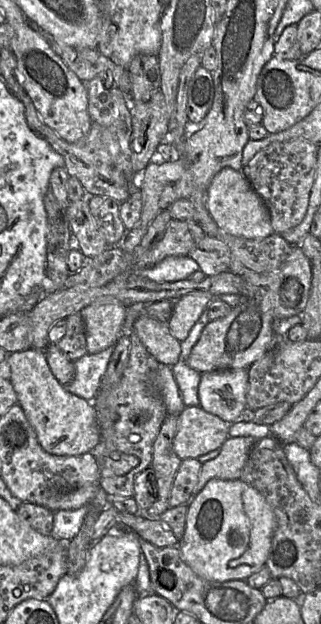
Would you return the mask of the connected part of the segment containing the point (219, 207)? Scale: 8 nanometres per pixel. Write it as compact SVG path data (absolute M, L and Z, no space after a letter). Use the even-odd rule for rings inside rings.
M230 167L221 169L206 190L206 202L210 215L227 234L247 239L263 239L274 233L267 206L242 171Z

